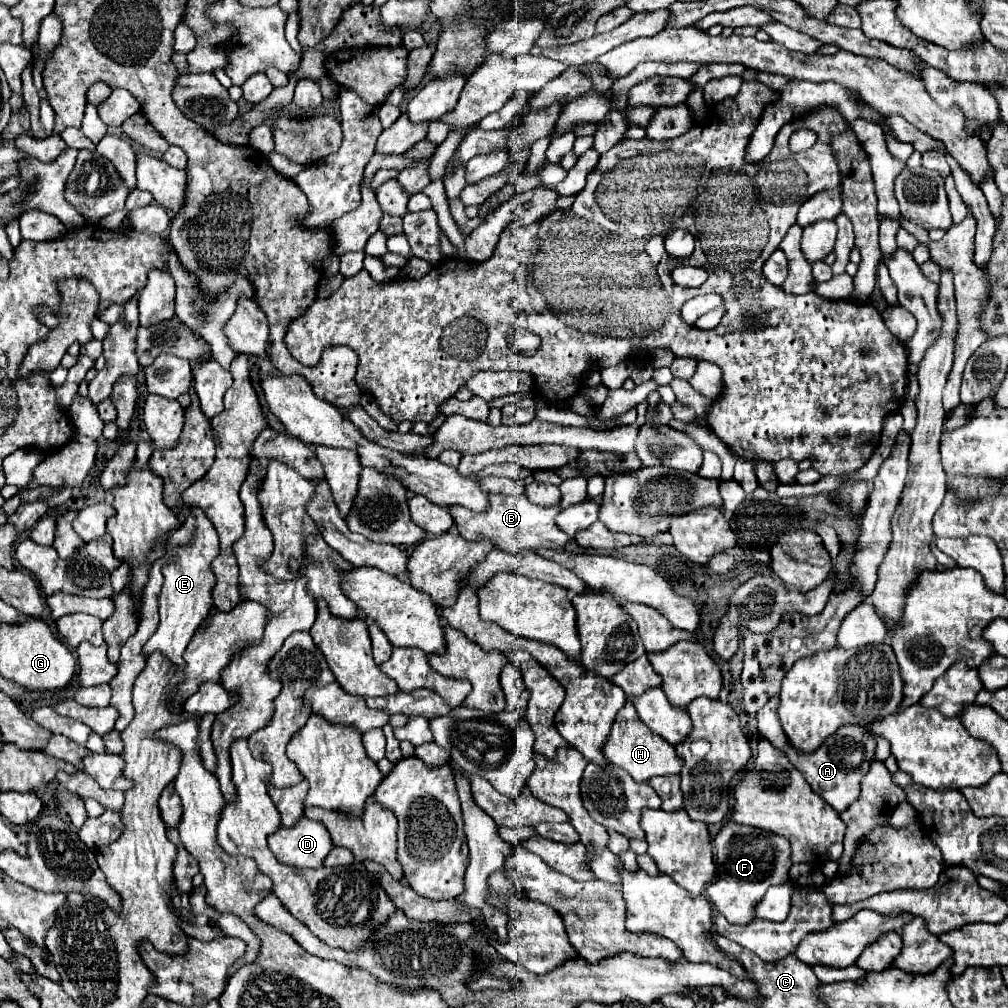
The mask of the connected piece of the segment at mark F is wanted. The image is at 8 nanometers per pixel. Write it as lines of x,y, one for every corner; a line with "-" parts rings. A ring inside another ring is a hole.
726,822
714,838
714,850
720,874
706,888
706,896
730,924
748,924
754,920
754,906
762,900
768,886
784,884
788,880
788,870
792,866
790,842
766,830

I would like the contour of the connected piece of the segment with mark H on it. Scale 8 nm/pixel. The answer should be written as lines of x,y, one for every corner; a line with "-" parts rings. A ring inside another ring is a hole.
626,700
624,708
618,712
612,732
610,732
602,752
610,764
624,768
636,782
644,782
644,780
650,780
652,776
660,776
660,774
662,776
664,774
680,774
680,770
682,770
682,760
678,758
674,746
666,744
666,740
662,740
662,736
652,732
640,720
640,716
630,700

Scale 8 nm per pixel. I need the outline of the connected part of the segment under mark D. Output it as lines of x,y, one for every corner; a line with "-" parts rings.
302,818
294,828
280,828
268,836
274,856
294,868
320,868
322,860
334,848
322,822

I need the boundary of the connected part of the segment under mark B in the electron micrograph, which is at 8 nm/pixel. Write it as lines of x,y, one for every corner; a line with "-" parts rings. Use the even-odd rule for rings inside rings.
490,494
490,508
486,508
486,512
472,512
462,506
450,506
448,512
452,514
462,538
478,540
484,536
494,544
494,548
510,554
518,554
520,550
538,550
538,548
562,550
570,542
570,538
554,524
554,516
560,510
556,506
544,508
544,506
530,504
526,496

